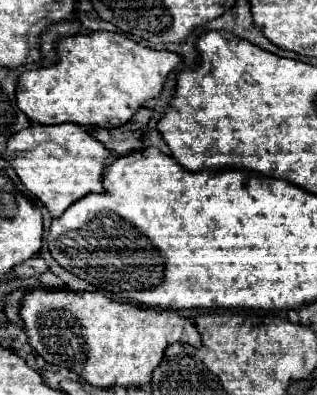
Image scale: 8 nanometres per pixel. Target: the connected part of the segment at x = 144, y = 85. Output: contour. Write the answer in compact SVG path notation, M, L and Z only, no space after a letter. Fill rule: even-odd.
M114 32L64 38L58 44L58 54L60 60L56 64L28 70L18 78L16 102L30 122L74 122L78 126L102 128L122 126L148 100L160 96L168 74L182 62L176 52L158 52Z

